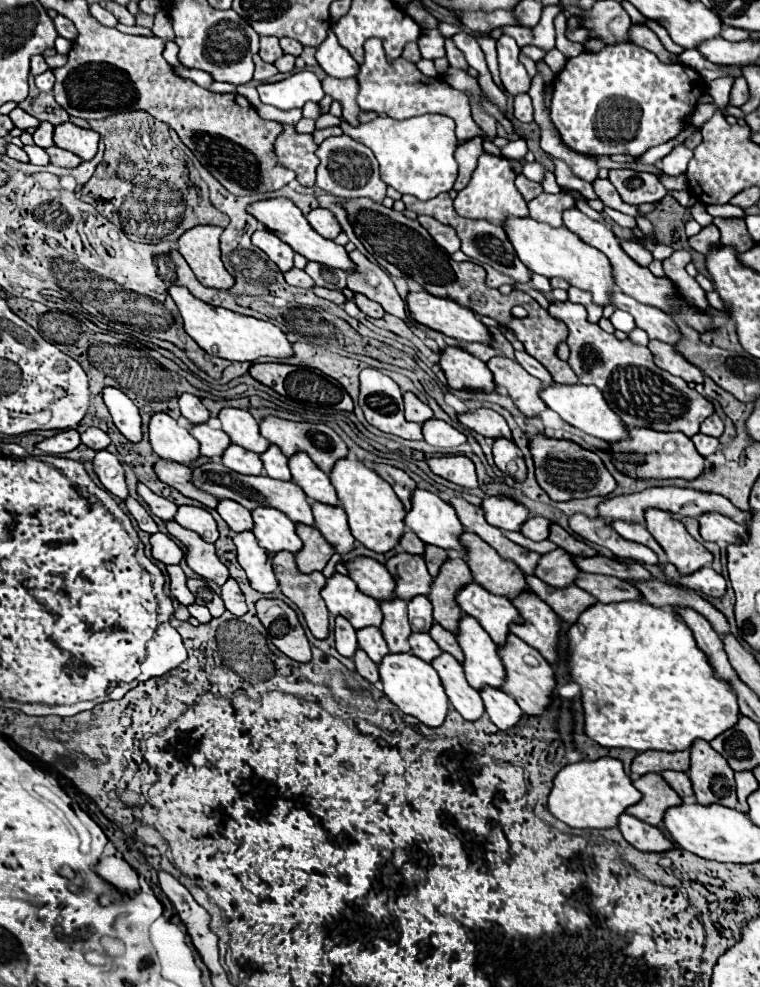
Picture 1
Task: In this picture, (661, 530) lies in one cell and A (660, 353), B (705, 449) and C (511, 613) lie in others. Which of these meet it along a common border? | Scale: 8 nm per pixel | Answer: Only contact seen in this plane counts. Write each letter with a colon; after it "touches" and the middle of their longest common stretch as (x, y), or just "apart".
A: apart
B: apart
C: apart

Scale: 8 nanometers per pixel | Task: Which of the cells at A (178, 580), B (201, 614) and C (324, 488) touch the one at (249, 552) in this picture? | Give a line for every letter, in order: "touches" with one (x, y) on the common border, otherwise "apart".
A: apart
B: apart
C: apart

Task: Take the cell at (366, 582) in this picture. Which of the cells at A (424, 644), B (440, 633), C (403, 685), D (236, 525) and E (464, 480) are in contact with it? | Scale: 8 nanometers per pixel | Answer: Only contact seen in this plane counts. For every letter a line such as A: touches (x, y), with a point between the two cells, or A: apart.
A: apart
B: apart
C: apart
D: apart
E: apart

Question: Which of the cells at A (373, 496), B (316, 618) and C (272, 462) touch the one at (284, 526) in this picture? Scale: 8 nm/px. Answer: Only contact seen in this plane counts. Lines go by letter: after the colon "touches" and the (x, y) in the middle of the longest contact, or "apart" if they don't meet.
A: apart
B: touches (284, 550)
C: apart

